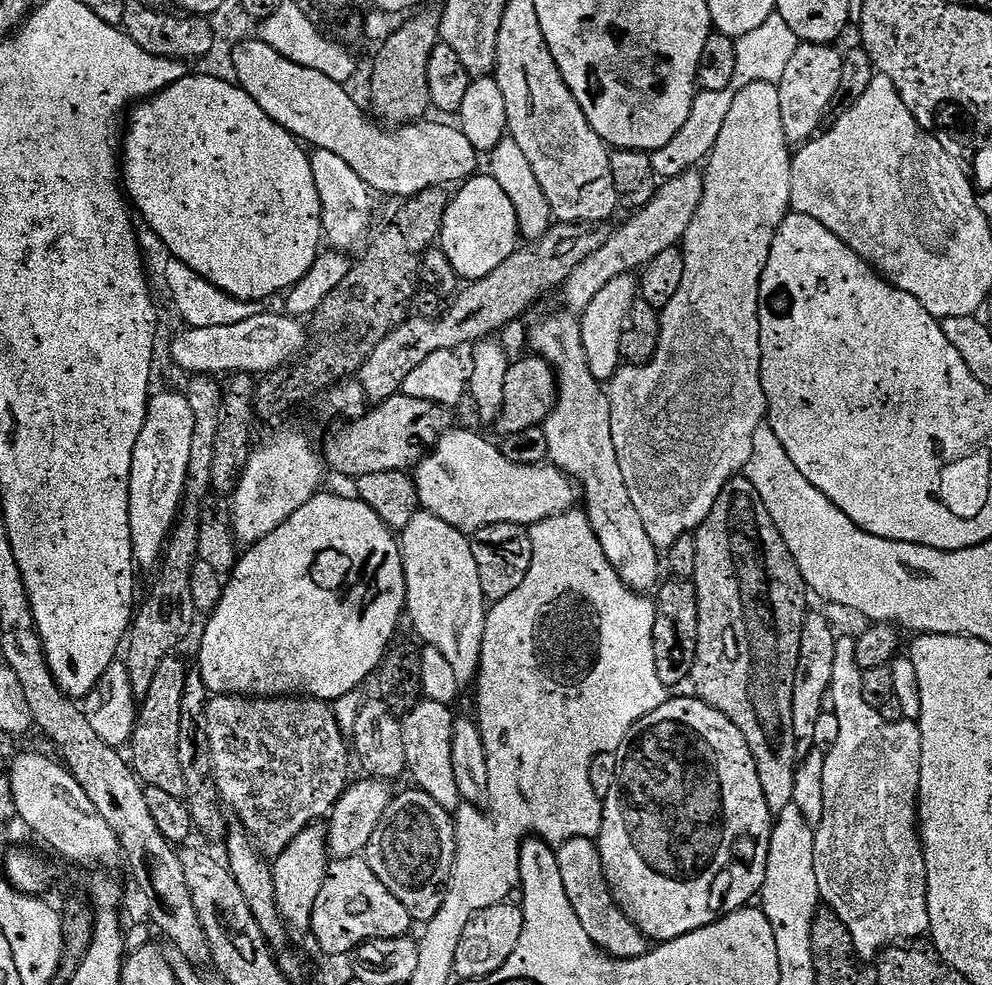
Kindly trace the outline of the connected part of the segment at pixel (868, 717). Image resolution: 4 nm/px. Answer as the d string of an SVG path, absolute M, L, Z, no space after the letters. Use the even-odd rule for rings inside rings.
M841 635L834 650L834 678L830 689L830 704L838 718L838 742L834 742L832 749L825 755L825 770L822 779L822 818L815 825L814 842L814 873L818 882L820 899L834 914L842 920L850 932L854 942L854 950L861 961L875 961L885 948L892 947L906 940L923 937L930 926L930 910L928 909L928 879L926 878L926 858L924 846L920 842L918 827L918 801L920 799L920 771L922 770L922 734L920 725L914 720L899 720L886 722L879 710L868 705L866 698L862 698L862 672L854 658L855 639L850 635Z

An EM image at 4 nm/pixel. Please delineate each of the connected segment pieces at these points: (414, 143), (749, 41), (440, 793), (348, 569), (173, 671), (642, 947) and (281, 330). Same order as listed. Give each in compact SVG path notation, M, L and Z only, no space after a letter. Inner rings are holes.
M253 38L238 44L233 52L236 67L237 83L244 88L258 106L266 114L294 137L315 149L334 151L375 193L400 196L406 200L418 193L436 186L454 186L464 183L477 173L476 159L478 153L464 132L455 125L430 122L430 120L415 121L399 125L392 129L383 126L375 119L368 118L369 113L358 106L348 94L348 88L327 78L321 71L310 70L309 67L298 66L290 62L282 54L278 54L272 46L268 46L259 38Z
M775 14L766 18L766 22L762 22L758 30L750 30L750 34L739 37L736 40L736 65L732 87L721 92L697 91L690 106L690 118L686 118L686 126L682 126L682 130L678 130L678 134L674 134L674 138L670 138L666 146L651 153L652 165L657 177L673 180L676 176L703 165L718 142L722 122L726 122L726 114L730 114L730 106L734 102L737 90L750 86L754 82L779 85L782 74L786 74L786 66L790 58L794 58L797 43L794 30L790 30L790 26L786 26L783 18Z
M421 699L414 710L407 712L400 721L402 726L402 742L406 745L407 775L419 791L430 794L438 806L448 812L455 813L462 801L458 794L458 782L454 779L454 765L450 755L450 746L454 738L454 722L457 717L453 709L446 704L433 700Z
M327 490L321 491L314 498L310 498L310 502L306 502L306 506L302 506L302 510L294 510L294 514L290 514L290 518L286 518L286 522L282 522L282 526L278 526L278 530L274 530L270 534L266 534L266 538L262 538L258 543L251 545L247 549L248 552L239 557L236 561L236 567L232 569L230 575L227 577L224 593L218 602L218 606L207 617L208 625L204 628L204 633L200 636L200 665L198 671L202 678L204 685L208 687L209 693L217 696L246 696L249 698L311 698L314 700L323 700L325 702L335 702L341 700L346 694L357 691L361 686L360 683L375 670L376 667L385 663L388 649L393 643L394 637L392 635L396 632L396 627L399 626L400 620L402 624L402 617L405 615L406 609L404 603L406 602L406 574L404 573L404 563L402 562L402 554L400 553L400 546L397 537L394 535L392 529L387 528L382 522L382 518L378 518L378 514L374 514L374 510L370 510L370 506L366 506L358 498L348 496L335 496L332 492Z
M171 654L161 662L150 690L139 705L136 728L130 741L130 763L133 772L147 787L166 790L166 794L174 794L174 798L184 800L186 778L182 778L182 766L178 762L178 730L182 722L182 694L189 669L184 668L178 656Z
M586 836L563 841L556 857L562 874L562 886L566 886L566 898L570 898L570 906L574 906L578 922L582 922L582 930L590 934L600 951L607 952L618 960L645 956L650 950L650 941L642 934L642 930L638 930L638 926L634 926L634 922L630 922L630 918L626 918L626 914L622 914L622 910L614 902L612 891L606 882L597 841Z
M268 310L234 326L185 327L183 331L172 340L172 360L187 374L267 374L297 359L309 347L310 337L303 319Z

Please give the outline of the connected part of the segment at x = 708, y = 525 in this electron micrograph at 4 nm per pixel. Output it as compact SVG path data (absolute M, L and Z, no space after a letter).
M747 475L733 476L730 482L726 482L726 486L722 486L722 494L718 494L710 514L700 523L694 535L698 542L698 563L695 564L692 575L698 602L698 642L690 684L696 687L694 692L699 699L714 706L714 710L726 714L726 718L730 718L730 722L734 722L738 730L742 730L742 738L746 738L750 746L750 754L754 758L754 766L758 770L758 782L762 782L762 794L766 798L766 806L773 814L777 814L786 809L786 806L793 804L795 776L798 773L796 739L792 729L794 726L792 703L794 702L794 674L798 670L798 654L802 646L802 626L810 611L808 586L798 570L798 562L794 562L794 554L790 554L778 526L774 526L774 518L770 518L770 510L766 510L762 498L758 498L758 490L754 490Z

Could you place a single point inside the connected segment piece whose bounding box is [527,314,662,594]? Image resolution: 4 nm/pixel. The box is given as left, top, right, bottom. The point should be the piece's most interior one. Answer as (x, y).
(578, 434)

